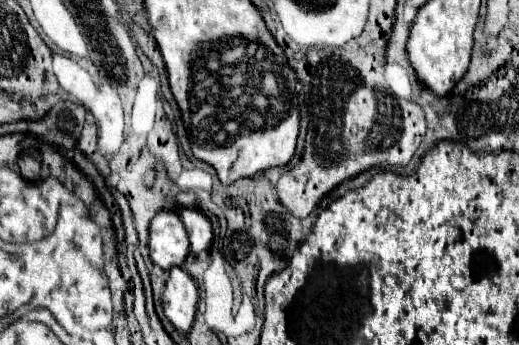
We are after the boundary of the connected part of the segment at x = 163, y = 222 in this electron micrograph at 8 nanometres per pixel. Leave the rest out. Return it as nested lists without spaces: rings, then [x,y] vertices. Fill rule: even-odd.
[[[161,210],[149,224],[149,256],[163,270],[181,266],[189,254],[189,238],[175,210]]]

